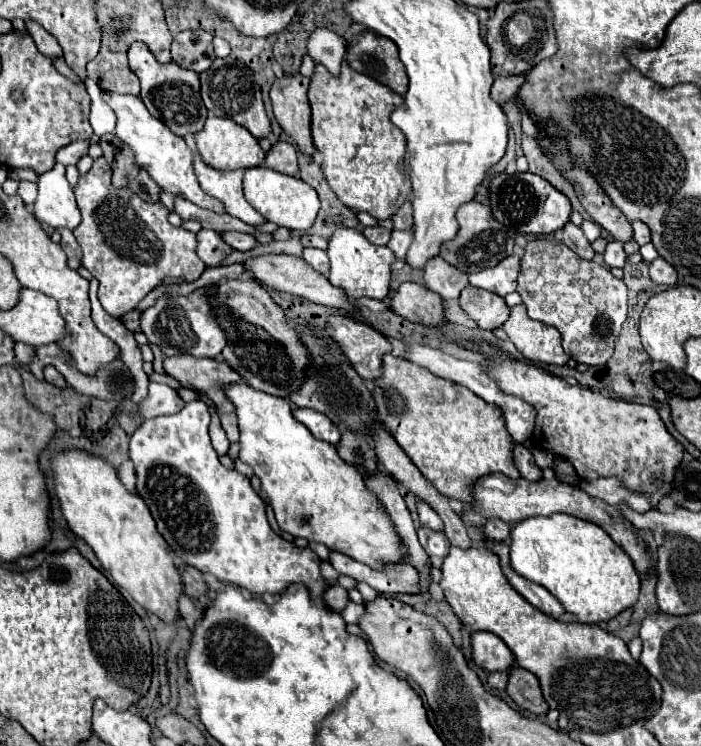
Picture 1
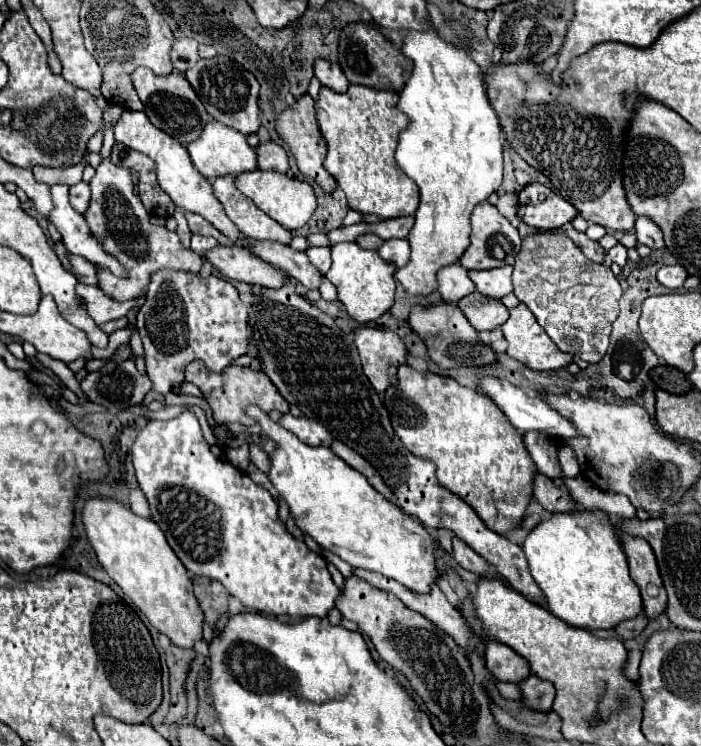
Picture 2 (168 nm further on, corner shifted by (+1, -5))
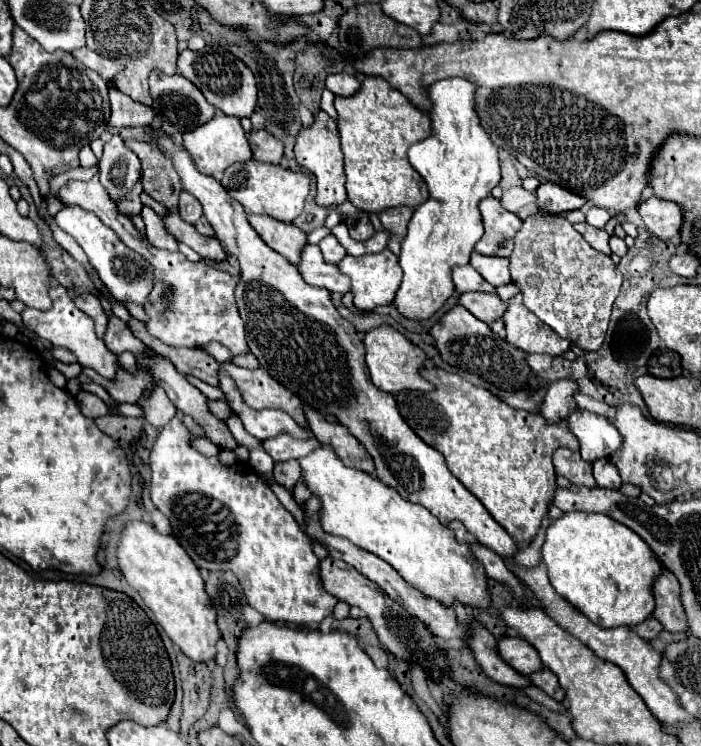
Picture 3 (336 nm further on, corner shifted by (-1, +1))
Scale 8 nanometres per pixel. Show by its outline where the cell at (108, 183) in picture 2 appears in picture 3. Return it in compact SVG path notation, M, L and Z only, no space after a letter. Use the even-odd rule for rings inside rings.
M114 134L104 146L104 154L98 162L100 182L126 216L140 214L140 160L124 144L120 134Z

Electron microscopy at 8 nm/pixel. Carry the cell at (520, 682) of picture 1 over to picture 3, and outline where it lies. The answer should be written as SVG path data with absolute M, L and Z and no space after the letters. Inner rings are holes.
M542 668L540 672L532 674L530 680L532 680L534 686L542 688L542 690L544 690L548 696L552 696L554 700L558 700L558 702L564 700L564 690L562 690L562 686L560 686L556 674L550 672L550 668Z

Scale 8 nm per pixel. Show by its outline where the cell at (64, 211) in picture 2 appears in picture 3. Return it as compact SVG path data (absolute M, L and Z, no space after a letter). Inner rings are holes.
M66 206L62 208L56 216L54 216L56 224L68 232L86 252L90 264L96 268L100 280L106 284L106 288L112 292L112 296L116 300L124 300L124 302L134 302L144 306L148 302L148 294L152 290L152 264L148 264L148 260L144 260L138 252L130 250L118 236L116 232L112 232L112 228L108 228L106 224L102 224L98 220L96 214L82 210L80 206Z

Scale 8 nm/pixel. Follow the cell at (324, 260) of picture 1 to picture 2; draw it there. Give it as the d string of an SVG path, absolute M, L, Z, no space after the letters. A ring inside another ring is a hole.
M326 246L326 248L308 248L306 254L308 254L310 262L312 262L322 274L326 274L326 272L330 270L332 260L330 260L330 248L328 248L328 246Z

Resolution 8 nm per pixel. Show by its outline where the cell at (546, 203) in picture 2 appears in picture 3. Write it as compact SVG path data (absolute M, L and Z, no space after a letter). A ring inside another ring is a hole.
M540 184L538 190L538 206L540 210L548 212L548 214L562 214L562 212L570 212L576 208L582 208L586 202L582 200L582 196L572 194L564 188L560 188L558 184Z

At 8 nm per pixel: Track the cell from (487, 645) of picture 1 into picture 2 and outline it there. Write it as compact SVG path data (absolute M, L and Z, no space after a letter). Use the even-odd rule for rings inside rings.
M484 640L486 670L502 682L522 682L530 676L530 668L522 656L496 640Z

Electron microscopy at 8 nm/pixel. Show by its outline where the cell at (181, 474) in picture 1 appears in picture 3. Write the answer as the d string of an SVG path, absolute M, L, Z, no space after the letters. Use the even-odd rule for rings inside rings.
M174 418L170 424L166 424L162 428L162 432L158 434L156 444L152 448L152 460L150 460L152 486L150 486L150 492L152 492L152 502L170 520L176 540L180 542L182 548L186 548L186 552L194 560L194 564L198 568L204 568L204 570L230 570L230 572L234 572L238 576L238 580L240 580L240 586L244 588L248 604L252 608L256 608L260 614L264 614L266 620L270 620L270 622L290 622L290 624L296 624L296 626L306 626L306 624L320 624L326 616L332 616L332 610L334 610L338 600L336 600L336 596L328 594L324 590L324 586L320 584L320 560L312 552L312 540L300 530L300 524L294 520L294 516L280 504L280 500L274 496L274 492L266 484L262 484L262 480L256 476L256 472L250 468L248 462L238 462L238 464L234 464L230 468L224 468L216 458L206 458L200 452L196 452L190 446L190 436L192 434L184 426L184 422L178 420L178 418Z

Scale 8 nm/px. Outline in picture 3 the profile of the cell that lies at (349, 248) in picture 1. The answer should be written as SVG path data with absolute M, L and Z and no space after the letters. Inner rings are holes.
M382 250L378 254L364 254L364 256L346 256L342 262L338 262L340 270L350 276L352 280L352 294L354 304L360 310L374 310L376 306L390 304L394 300L394 294L402 282L402 268L398 264L398 256L390 250Z

